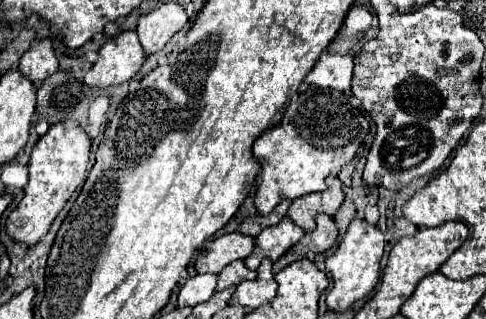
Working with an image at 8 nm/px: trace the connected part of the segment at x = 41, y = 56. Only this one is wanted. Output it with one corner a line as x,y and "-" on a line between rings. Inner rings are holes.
42,39
40,43
36,43
34,47
30,47
26,51
26,55
22,55
18,69
22,71
22,75
26,75
32,83
36,81
44,81
48,79
52,73
58,71
58,59
54,55
52,43
50,39

